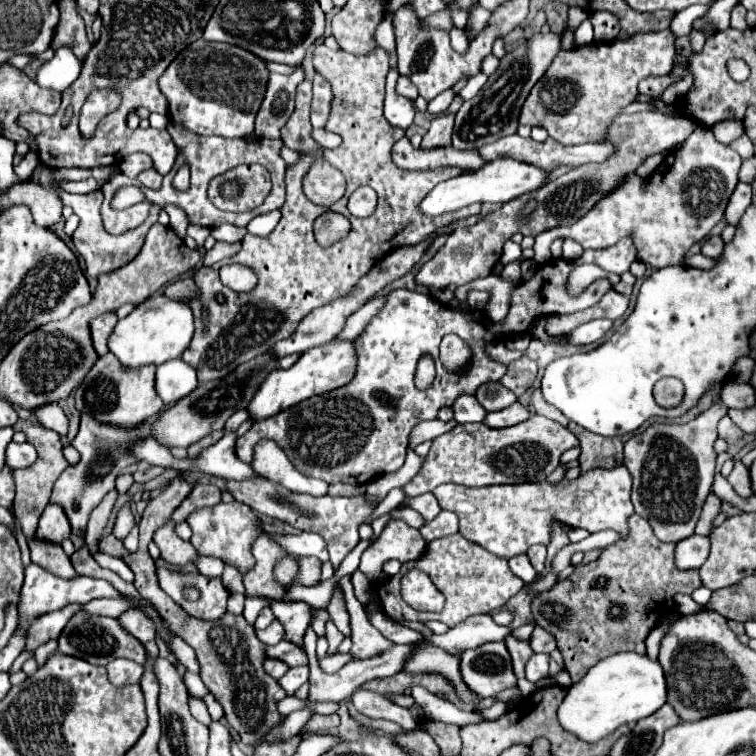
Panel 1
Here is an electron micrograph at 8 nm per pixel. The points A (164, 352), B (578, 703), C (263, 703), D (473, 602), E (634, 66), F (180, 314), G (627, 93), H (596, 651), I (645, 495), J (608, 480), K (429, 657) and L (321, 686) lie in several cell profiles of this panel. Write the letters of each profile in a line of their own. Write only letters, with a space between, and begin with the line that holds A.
A F
B
C
D
E G
H
I
J
K
L

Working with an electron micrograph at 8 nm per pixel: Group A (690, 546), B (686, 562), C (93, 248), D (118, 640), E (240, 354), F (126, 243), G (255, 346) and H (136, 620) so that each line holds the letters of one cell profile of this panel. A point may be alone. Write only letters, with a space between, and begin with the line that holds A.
A B
C F
D
E G
H

